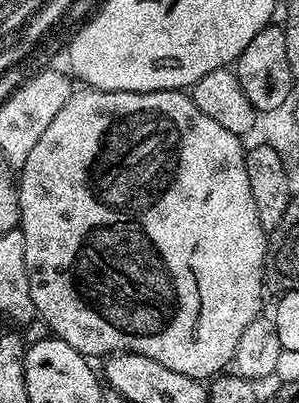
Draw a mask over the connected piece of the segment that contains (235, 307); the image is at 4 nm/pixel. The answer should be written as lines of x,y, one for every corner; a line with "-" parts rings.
79,90
61,105
61,113
49,121
49,129
41,133
41,141
33,145
33,153
29,153
17,175
18,226
25,237
25,265
35,315
47,324
54,338
65,340
85,356
106,357
120,351
132,351
165,365
165,369
173,369
173,373
185,373
200,381
210,380
226,368
223,367
226,363
228,366
234,360
241,333
249,329
254,319
260,318
265,292
263,266
268,233
263,230
261,221
257,221
257,205
253,205
253,193
249,193
242,138
217,125
213,117
205,117
190,94
183,91

